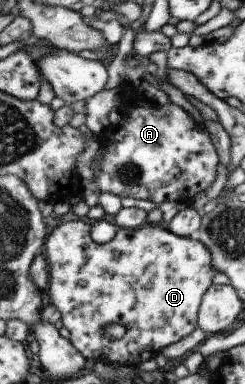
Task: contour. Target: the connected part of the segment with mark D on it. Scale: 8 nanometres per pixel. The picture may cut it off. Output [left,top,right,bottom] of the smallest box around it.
[47,219,219,367]

